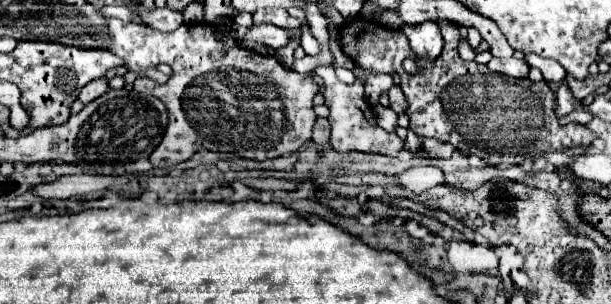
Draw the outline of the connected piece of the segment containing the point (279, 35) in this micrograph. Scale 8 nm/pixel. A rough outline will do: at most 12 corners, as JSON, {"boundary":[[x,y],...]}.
{"boundary":[[252,24],[240,46],[280,50],[288,32],[274,24]]}

